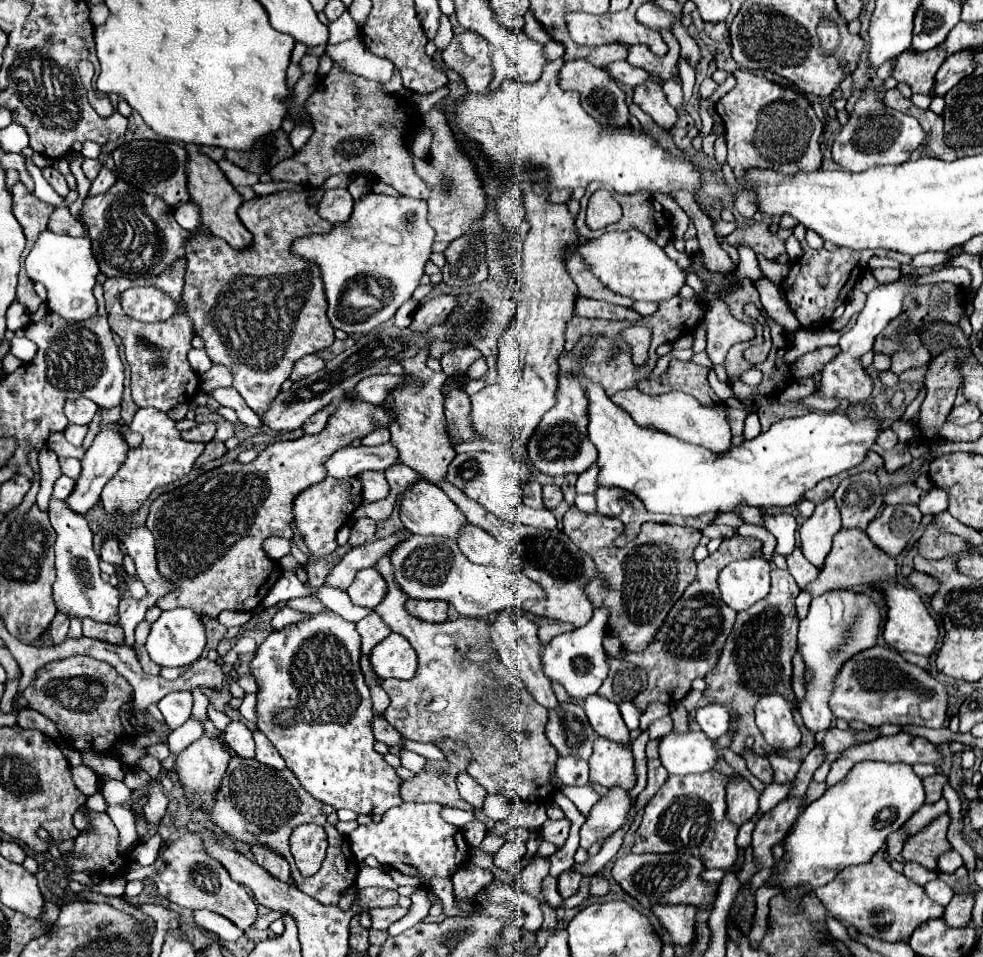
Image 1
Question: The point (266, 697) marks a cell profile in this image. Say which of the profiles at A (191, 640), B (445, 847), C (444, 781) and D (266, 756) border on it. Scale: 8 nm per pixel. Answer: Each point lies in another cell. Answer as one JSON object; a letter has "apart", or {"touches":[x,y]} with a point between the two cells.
{"A":"apart","B":{"touches":[392,807]},"C":{"touches":[399,792]},"D":{"touches":[273,746]}}

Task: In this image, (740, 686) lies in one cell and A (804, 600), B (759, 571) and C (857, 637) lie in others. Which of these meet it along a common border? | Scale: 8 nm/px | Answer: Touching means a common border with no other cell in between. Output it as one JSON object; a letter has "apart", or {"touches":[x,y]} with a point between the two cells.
{"A":{"touches":[794,607]},"B":{"touches":[761,599]},"C":{"touches":[797,634]}}

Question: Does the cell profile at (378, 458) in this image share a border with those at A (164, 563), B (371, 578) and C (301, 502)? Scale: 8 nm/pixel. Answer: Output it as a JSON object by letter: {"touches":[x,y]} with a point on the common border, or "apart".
{"A":{"touches":[334,452]},"B":"apart","C":{"touches":[340,479]}}

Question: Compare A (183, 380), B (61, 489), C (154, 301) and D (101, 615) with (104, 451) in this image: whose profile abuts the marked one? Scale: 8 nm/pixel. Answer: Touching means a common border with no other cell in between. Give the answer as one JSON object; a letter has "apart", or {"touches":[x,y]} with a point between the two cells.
{"A":"apart","B":{"touches":[72,490]},"C":"apart","D":{"touches":[72,509]}}

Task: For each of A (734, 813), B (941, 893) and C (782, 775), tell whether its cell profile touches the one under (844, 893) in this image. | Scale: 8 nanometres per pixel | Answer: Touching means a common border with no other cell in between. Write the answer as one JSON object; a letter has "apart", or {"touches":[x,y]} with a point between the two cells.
{"A":"apart","B":{"touches":[932,899]},"C":"apart"}

